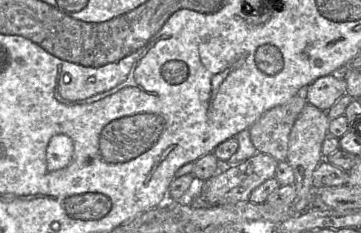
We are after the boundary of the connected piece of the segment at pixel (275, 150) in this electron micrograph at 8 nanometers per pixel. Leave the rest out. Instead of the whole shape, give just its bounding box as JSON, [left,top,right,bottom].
[249,90,307,162]

